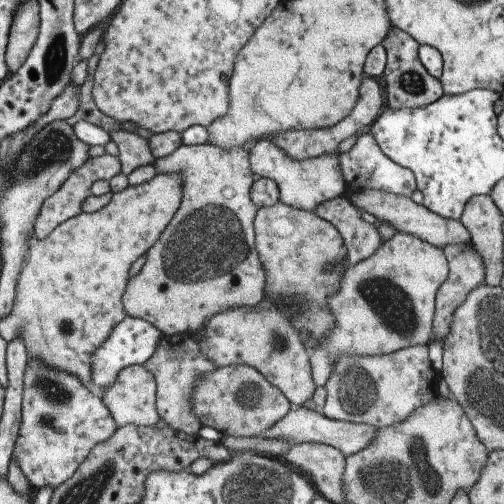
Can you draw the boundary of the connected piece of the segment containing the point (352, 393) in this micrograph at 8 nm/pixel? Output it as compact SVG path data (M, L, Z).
M429 344L384 355L351 356L334 364L326 387L323 416L342 422L365 423L382 429L400 424L438 396L438 374L429 358Z

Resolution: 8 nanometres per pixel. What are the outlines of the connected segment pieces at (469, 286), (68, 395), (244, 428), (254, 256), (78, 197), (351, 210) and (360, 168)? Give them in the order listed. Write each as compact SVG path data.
M448 244L444 246L444 255L446 256L449 265L449 276L446 281L440 286L435 297L435 316L433 321L433 332L431 341L440 340L444 344L450 328L452 328L452 320L456 308L460 308L460 304L466 300L466 296L480 284L484 284L486 280L486 264L480 258L480 252L476 252L476 248L469 244Z
M38 358L28 360L22 397L22 420L18 440L16 440L11 462L8 464L8 474L6 474L12 488L22 496L28 496L31 485L32 488L37 489L44 486L52 486L56 489L60 484L66 482L76 472L92 448L95 448L96 444L108 440L118 428L103 400L94 396L78 378L74 378L72 374L66 374L66 372L52 370Z
M248 366L217 367L198 378L192 392L192 412L201 426L209 426L224 437L258 437L288 415L289 401L256 370Z
M182 145L178 149L174 150L169 156L164 158L158 158L153 163L156 166L157 174L180 174L184 178L184 184L182 184L182 204L178 208L178 212L172 218L168 227L164 230L159 240L156 240L156 244L146 252L146 261L142 270L138 272L138 276L132 276L126 292L124 292L123 304L124 310L128 314L128 317L138 318L150 322L152 326L156 326L163 337L176 336L180 334L196 333L214 314L222 312L222 310L228 310L228 308L244 308L244 306L255 306L264 300L266 292L264 292L264 286L266 286L266 272L264 272L264 264L260 262L260 256L255 248L255 230L253 221L257 214L258 208L256 204L252 202L252 196L250 196L252 184L254 184L257 175L250 168L250 152L244 150L244 148L232 148L232 150L220 150L220 148L210 147L206 145Z
M105 153L103 156L89 157L81 168L78 168L75 172L70 174L68 180L60 186L58 192L54 192L47 200L44 200L42 208L40 208L40 214L36 218L36 224L34 224L34 237L35 240L43 240L48 234L54 231L56 226L60 226L69 220L81 214L82 204L88 196L91 196L92 184L95 184L98 180L110 181L114 176L117 176L121 172L121 163L118 157L110 156Z
M341 195L333 200L326 200L318 204L314 212L340 232L345 246L341 267L344 271L372 256L382 246L377 223L366 222L362 218L363 211L352 204L348 196Z
M369 130L362 132L360 138L356 140L356 144L348 152L339 154L338 160L340 160L342 178L346 180L349 190L384 190L384 192L406 197L410 197L417 190L414 174L389 160L388 156L385 156L384 152L380 150L380 146L376 144L376 140Z

